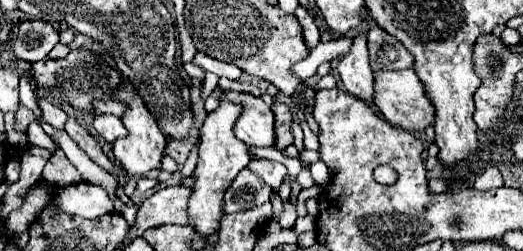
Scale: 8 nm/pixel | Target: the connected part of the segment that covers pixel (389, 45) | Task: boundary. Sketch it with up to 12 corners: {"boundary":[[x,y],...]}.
{"boundary":[[380,27],[368,31],[372,71],[414,64],[404,45]]}

